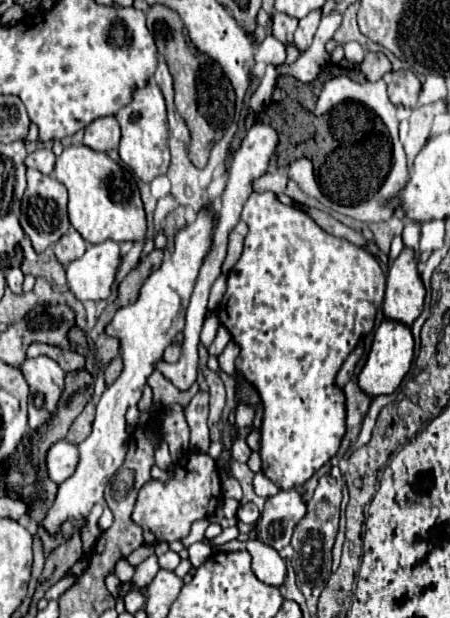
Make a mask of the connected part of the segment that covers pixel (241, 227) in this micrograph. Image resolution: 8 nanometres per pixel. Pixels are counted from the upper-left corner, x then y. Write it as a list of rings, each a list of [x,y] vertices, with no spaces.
[[[239,222],[235,228],[233,228],[233,232],[229,234],[229,246],[227,246],[227,258],[225,258],[225,262],[223,262],[223,266],[221,266],[221,272],[227,276],[229,274],[229,270],[233,268],[233,264],[239,260],[239,256],[241,256],[241,252],[243,252],[243,240],[245,240],[245,236],[247,236],[247,224],[245,222]]]

